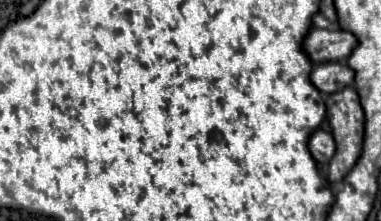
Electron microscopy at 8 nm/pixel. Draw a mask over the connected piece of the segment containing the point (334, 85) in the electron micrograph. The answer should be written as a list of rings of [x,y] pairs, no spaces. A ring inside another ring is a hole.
[[[342,62],[316,64],[310,72],[310,82],[324,94],[340,92],[342,88],[350,86],[352,80],[354,80],[354,72]]]

